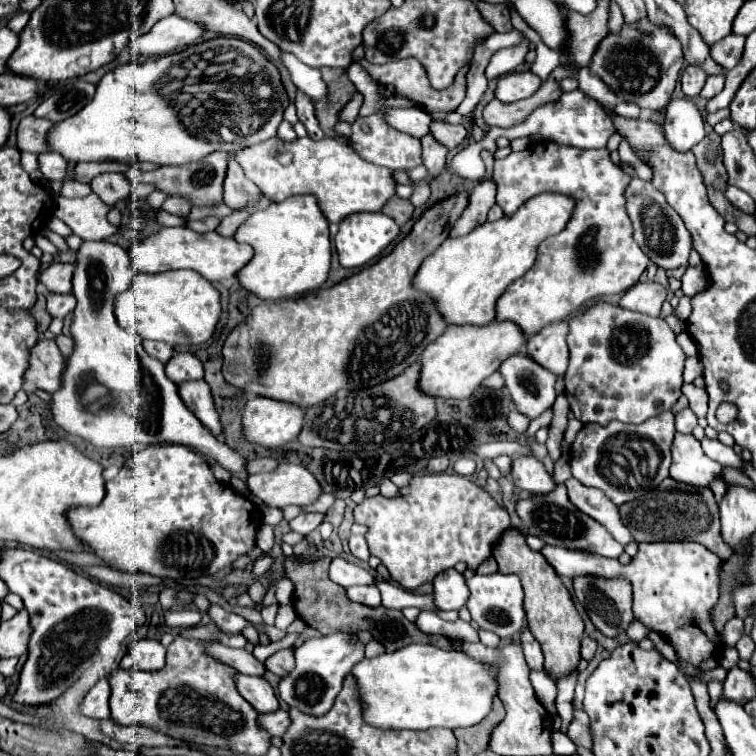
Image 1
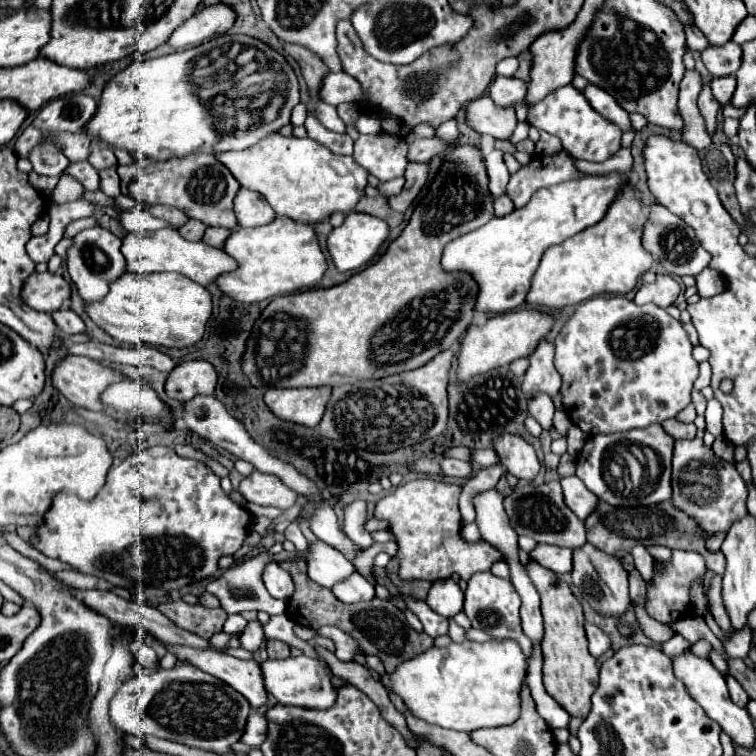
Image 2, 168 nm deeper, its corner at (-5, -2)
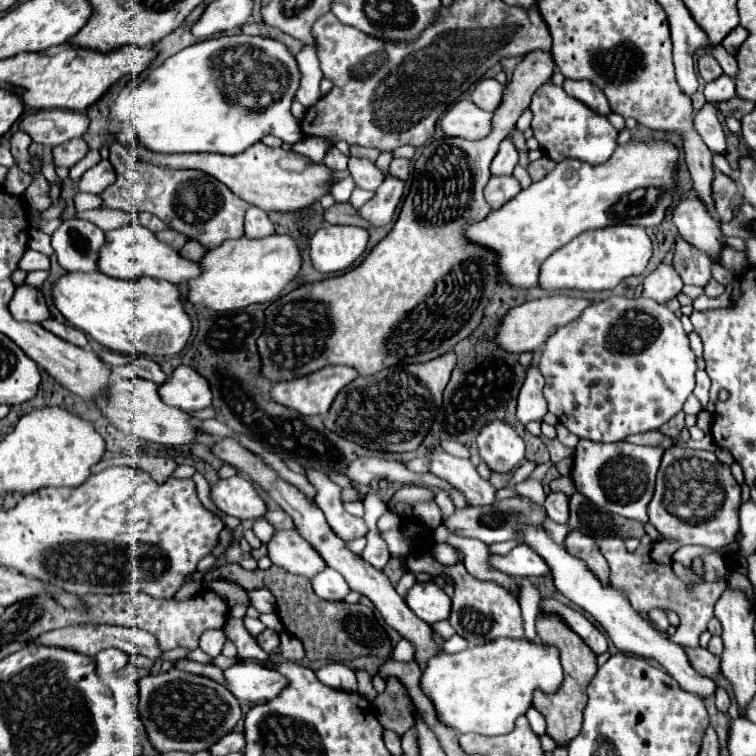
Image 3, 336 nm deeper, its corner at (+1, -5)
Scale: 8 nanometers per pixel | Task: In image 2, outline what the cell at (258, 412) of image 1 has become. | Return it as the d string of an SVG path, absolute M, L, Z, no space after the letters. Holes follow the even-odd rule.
M332 386L318 388L268 388L264 402L282 420L290 420L302 426L318 426L326 410L326 402L332 394Z

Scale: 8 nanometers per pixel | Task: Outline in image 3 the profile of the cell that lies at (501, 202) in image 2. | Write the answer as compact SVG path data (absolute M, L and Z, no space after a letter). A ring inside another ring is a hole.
M508 175L508 177L492 177L484 189L484 197L490 205L490 209L500 209L502 205L506 205L516 193L520 191L518 181Z

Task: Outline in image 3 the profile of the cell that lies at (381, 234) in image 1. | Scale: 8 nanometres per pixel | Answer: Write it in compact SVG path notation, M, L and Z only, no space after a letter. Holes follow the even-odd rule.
M326 225L318 229L310 239L310 259L320 273L338 273L346 271L364 251L368 245L370 233L362 227L346 227L346 225Z

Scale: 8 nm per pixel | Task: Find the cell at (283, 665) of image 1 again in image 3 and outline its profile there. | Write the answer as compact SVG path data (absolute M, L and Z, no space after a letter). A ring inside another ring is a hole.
M266 629L264 633L260 633L260 635L256 637L256 641L258 641L258 645L260 645L268 655L272 655L272 653L280 647L280 637L278 637L278 633L272 631L272 629Z

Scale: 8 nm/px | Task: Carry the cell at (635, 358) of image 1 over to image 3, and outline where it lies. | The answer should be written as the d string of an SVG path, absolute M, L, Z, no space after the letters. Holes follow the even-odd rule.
M612 295L592 303L570 325L560 327L544 345L540 371L546 379L544 395L548 409L574 435L590 441L622 441L628 435L662 427L682 411L684 401L694 391L696 357L688 345L688 335L680 319L652 299Z

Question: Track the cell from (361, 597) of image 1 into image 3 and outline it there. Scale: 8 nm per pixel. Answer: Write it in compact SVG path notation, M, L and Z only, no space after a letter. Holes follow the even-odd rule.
M330 567L312 579L312 587L316 595L326 601L344 601L344 597L350 593L350 585L344 581L344 577Z

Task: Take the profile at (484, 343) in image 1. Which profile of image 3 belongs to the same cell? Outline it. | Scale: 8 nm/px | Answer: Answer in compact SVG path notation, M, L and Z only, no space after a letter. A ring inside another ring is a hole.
M554 295L554 297L542 297L534 301L526 301L518 307L512 307L496 325L496 335L492 343L496 343L506 353L526 353L526 351L538 351L544 347L546 339L562 325L568 325L574 321L584 307L590 303L580 297L566 297L566 295Z

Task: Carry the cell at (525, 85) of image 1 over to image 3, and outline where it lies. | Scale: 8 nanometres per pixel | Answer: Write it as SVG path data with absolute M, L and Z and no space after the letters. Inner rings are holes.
M482 79L478 81L472 89L470 89L470 99L486 111L496 111L502 97L504 97L504 87L502 83L498 83L496 79Z

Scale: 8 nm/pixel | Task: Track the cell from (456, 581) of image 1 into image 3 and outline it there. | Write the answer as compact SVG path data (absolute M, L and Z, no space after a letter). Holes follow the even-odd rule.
M416 583L406 597L408 607L428 625L448 619L452 601L436 583Z

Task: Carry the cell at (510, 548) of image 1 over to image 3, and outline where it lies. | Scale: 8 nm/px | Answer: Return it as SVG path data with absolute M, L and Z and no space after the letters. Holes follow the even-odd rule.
M540 611L538 619L536 619L536 629L538 629L540 643L544 643L548 647L556 647L560 651L564 681L562 681L560 689L556 693L550 693L550 695L546 695L538 689L534 693L534 707L546 717L548 735L554 741L558 741L558 745L566 745L570 741L570 737L578 735L582 729L582 711L584 711L584 705L588 699L586 687L588 687L590 679L596 675L596 655L556 613L542 613Z

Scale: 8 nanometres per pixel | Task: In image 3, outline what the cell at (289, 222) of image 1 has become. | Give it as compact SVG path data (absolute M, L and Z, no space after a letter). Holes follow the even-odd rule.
M274 233L264 239L228 239L220 247L208 249L200 259L200 265L204 265L204 273L194 281L188 281L188 299L194 305L204 305L216 311L230 311L280 297L282 289L298 275L302 257L296 241L290 235Z

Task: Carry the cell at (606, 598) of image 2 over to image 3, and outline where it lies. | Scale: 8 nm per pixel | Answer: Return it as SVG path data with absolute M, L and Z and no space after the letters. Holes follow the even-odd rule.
M568 533L566 537L566 549L570 555L582 559L586 563L586 567L602 581L604 587L610 585L610 569L608 563L600 551L600 547L596 545L596 541L588 535L582 533Z

